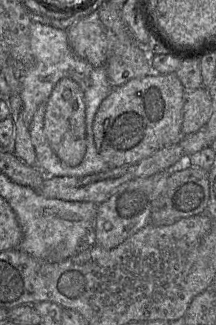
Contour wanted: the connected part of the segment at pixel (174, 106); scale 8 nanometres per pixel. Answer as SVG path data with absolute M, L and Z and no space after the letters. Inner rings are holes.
M152 72L112 88L100 104L93 121L96 150L110 168L138 163L179 141L182 136L184 92L175 73Z

